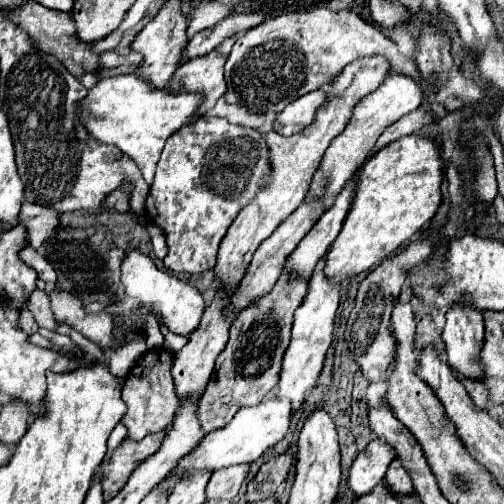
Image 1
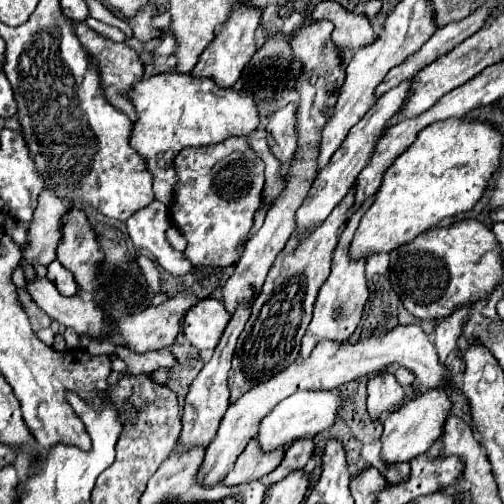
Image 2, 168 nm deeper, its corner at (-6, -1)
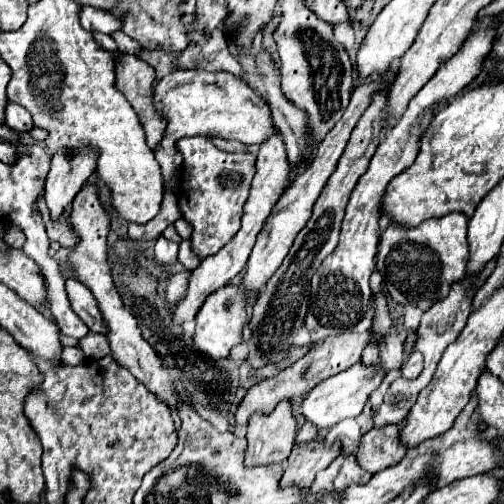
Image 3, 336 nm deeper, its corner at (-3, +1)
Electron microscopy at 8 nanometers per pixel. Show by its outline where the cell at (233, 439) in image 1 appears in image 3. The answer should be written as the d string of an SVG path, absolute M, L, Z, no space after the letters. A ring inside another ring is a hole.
M357 362L355 366L319 382L309 394L307 398L303 400L301 404L301 412L303 416L313 422L317 428L331 428L335 426L337 422L345 420L345 418L351 418L351 416L359 416L365 402L369 400L371 392L377 390L381 386L385 378L385 370L383 366L377 362L377 364L363 364L363 362Z

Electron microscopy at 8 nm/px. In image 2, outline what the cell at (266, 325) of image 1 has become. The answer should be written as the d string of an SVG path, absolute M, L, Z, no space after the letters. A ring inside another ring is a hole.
M352 192L344 196L344 200L332 210L332 214L322 222L322 226L316 228L304 242L296 242L294 238L290 238L286 248L278 254L278 260L274 260L266 284L254 300L250 320L246 322L246 328L242 330L242 336L236 344L232 370L228 376L230 404L242 398L254 384L260 384L262 380L276 376L298 358L300 340L312 320L316 294L330 274L332 252L350 214L350 206Z

